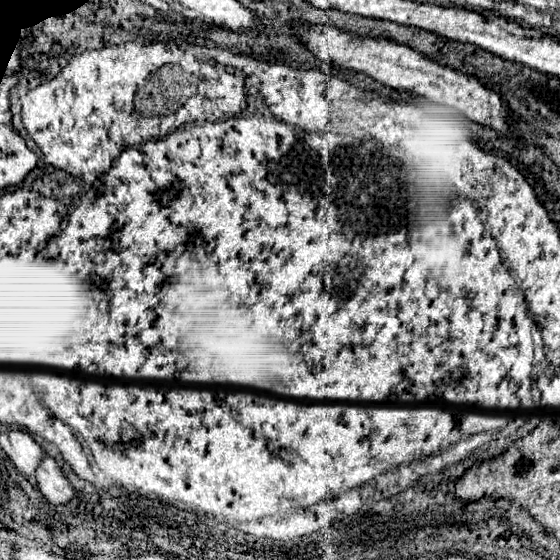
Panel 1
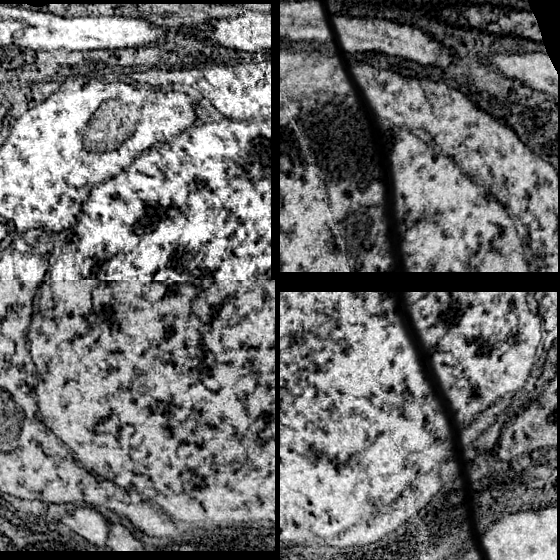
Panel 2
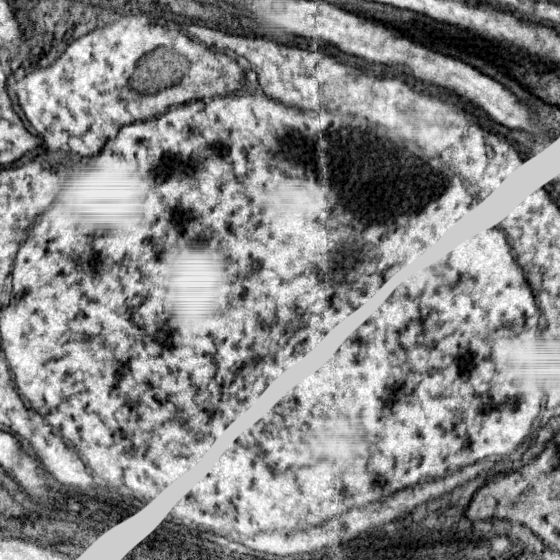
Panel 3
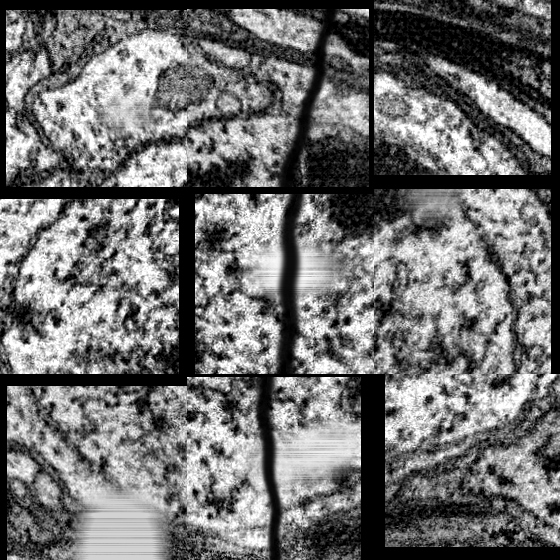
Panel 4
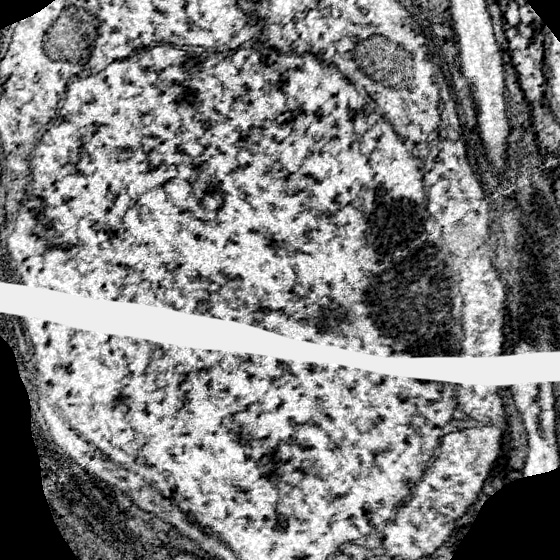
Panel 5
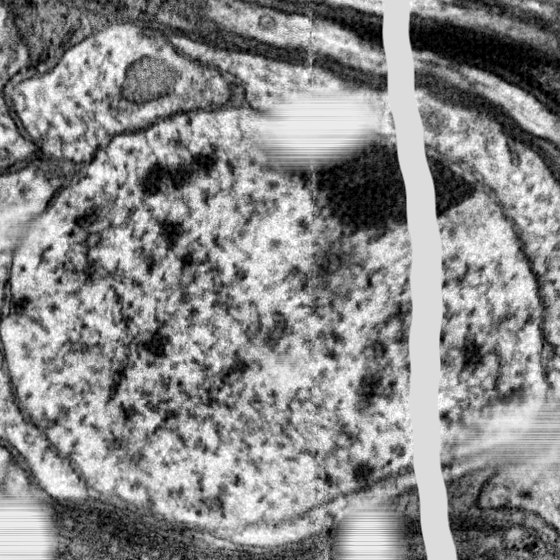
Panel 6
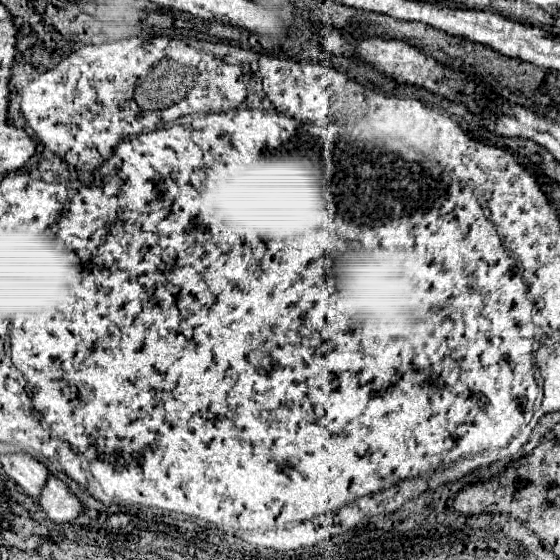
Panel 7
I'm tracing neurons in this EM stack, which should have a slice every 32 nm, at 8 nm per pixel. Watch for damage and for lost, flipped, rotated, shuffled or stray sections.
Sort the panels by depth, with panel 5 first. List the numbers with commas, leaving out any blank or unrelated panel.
5, 7, 1, 2, 3, 6, 4

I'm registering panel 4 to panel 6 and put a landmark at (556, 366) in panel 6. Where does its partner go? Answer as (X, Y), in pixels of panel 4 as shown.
(529, 368)

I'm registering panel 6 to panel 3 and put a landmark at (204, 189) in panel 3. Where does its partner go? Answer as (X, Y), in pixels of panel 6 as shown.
(192, 203)

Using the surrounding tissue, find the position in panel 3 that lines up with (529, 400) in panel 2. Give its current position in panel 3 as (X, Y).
(512, 470)

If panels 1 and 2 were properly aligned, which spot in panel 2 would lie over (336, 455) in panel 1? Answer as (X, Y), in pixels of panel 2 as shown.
(405, 447)

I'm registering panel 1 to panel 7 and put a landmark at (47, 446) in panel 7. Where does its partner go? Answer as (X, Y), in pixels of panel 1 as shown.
(47, 428)

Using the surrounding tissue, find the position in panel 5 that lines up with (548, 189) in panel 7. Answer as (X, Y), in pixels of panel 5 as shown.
(497, 475)

